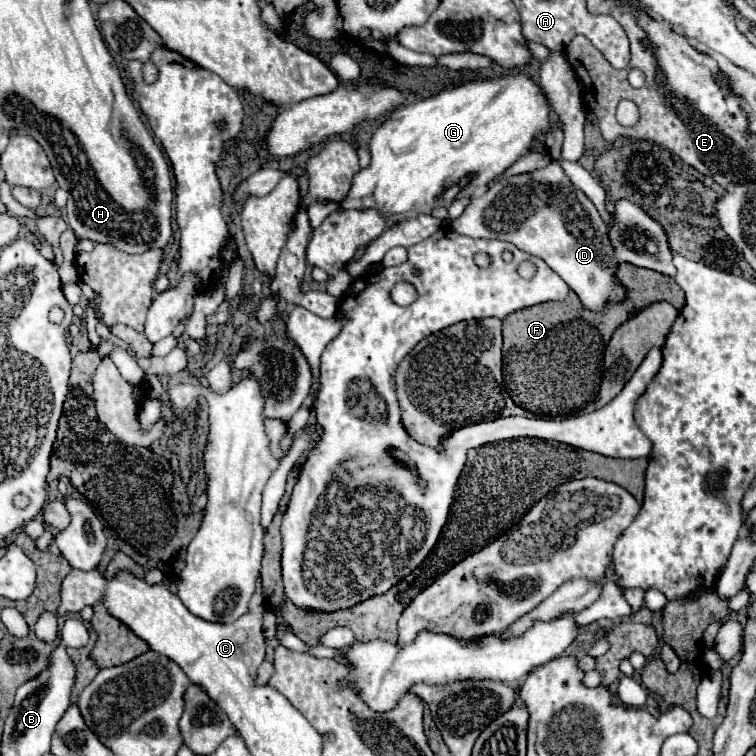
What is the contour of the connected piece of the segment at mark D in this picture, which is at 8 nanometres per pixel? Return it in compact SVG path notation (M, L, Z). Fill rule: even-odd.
M559 162L497 180L485 194L471 198L463 214L451 222L451 228L471 238L513 242L519 250L543 258L577 292L589 310L597 312L625 298L625 290L613 276L619 262L613 260L615 254L609 244L607 224L593 202L571 184ZM519 218L523 220L519 222Z

